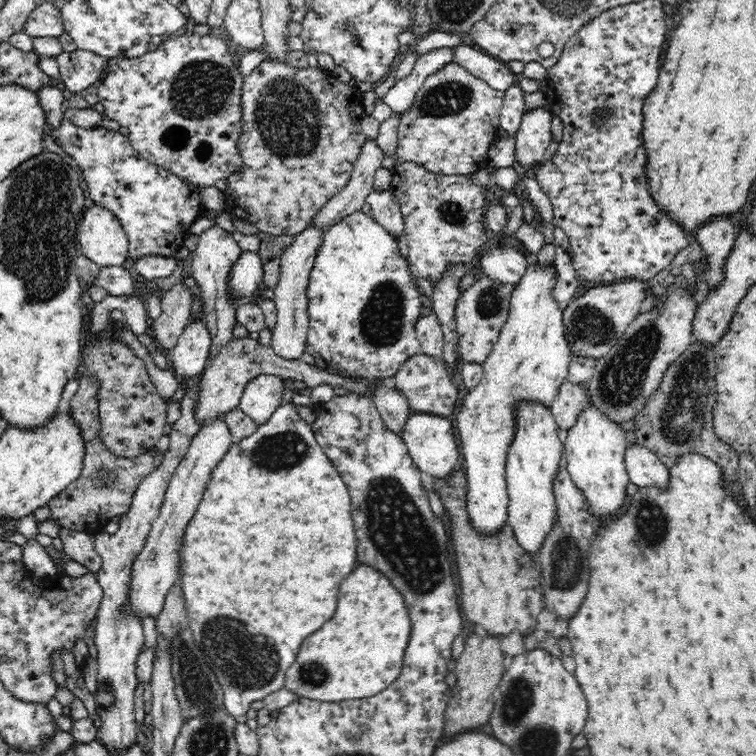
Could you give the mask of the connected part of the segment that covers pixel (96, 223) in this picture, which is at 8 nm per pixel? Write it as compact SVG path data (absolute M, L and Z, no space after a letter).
M98 203L83 212L77 229L77 244L80 252L101 267L120 267L129 260L128 235L120 219Z

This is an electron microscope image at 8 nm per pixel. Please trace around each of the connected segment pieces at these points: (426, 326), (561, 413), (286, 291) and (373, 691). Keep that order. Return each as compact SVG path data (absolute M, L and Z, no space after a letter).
M422 296L422 304L431 309L429 315L421 316L418 319L418 323L415 327L415 333L420 341L420 345L422 345L422 352L424 354L435 356L437 358L441 358L442 352L444 352L443 346L445 340L443 339L443 330L441 329L441 325L437 316L433 312L433 308L431 308L431 301L424 296Z
M566 377L550 404L558 428L568 430L576 422L580 411L590 402L586 386L570 381Z
M310 223L295 235L294 241L283 250L281 256L280 281L274 291L275 297L273 300L277 310L277 324L272 334L271 346L278 355L287 359L298 359L306 351L309 328L307 286L318 248L322 246L322 240L324 240L327 229Z
M364 564L342 582L338 612L306 640L296 664L286 673L285 687L322 702L376 696L402 673L410 634L412 619L402 592L384 573Z

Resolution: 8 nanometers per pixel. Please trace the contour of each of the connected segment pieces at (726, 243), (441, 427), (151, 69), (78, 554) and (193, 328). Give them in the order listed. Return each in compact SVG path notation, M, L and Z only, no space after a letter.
M733 215L717 216L702 223L696 230L697 242L702 245L702 254L708 259L708 289L713 289L722 280L726 257L732 250L738 231Z
M411 410L404 423L401 437L405 440L408 452L414 459L416 467L425 477L446 477L458 464L460 450L458 450L458 442L456 442L456 436L454 436L454 426L447 416Z
M191 28L158 40L153 49L142 56L107 59L108 76L98 86L103 116L118 122L134 150L146 160L168 169L192 185L200 188L215 186L244 164L244 155L238 144L243 134L245 76L239 70L238 61L229 39L212 33L200 35Z
M62 529L60 539L64 545L64 554L68 558L80 563L92 573L98 573L101 570L103 559L95 550L95 538L90 534Z
M202 308L191 314L191 321L183 334L179 336L178 342L170 350L168 358L175 372L182 376L194 376L201 374L209 363L210 352L212 352L212 332L202 319Z

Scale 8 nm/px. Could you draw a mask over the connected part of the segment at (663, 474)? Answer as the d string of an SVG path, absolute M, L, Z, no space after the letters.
M640 443L626 447L624 464L629 482L638 487L664 488L668 484L668 466Z

